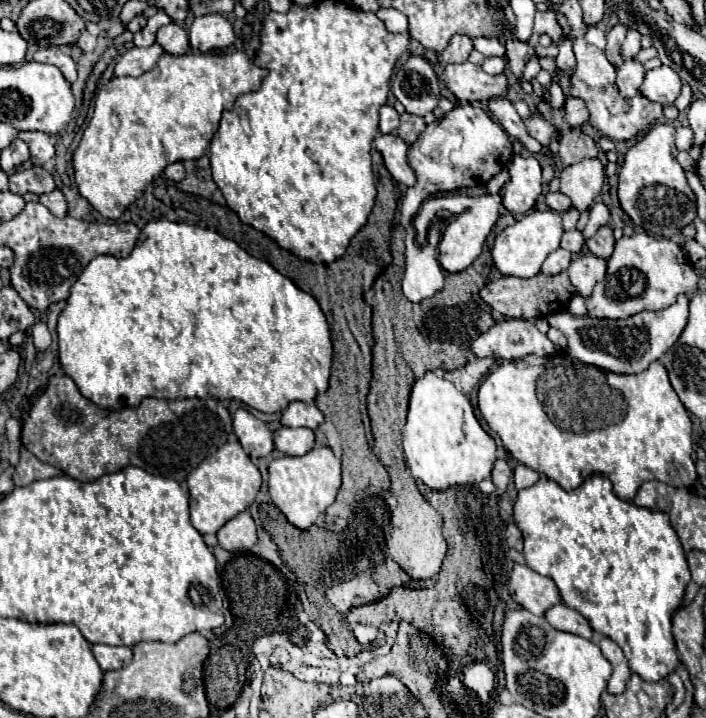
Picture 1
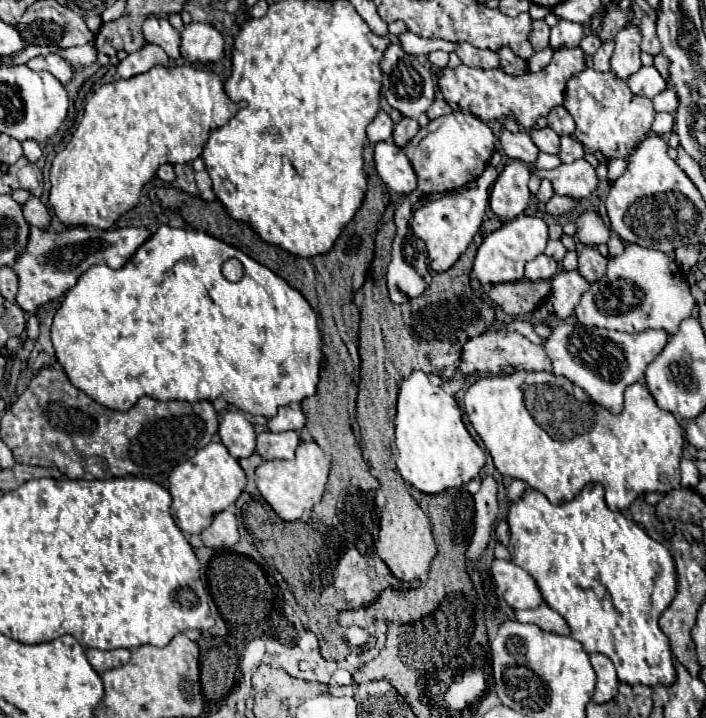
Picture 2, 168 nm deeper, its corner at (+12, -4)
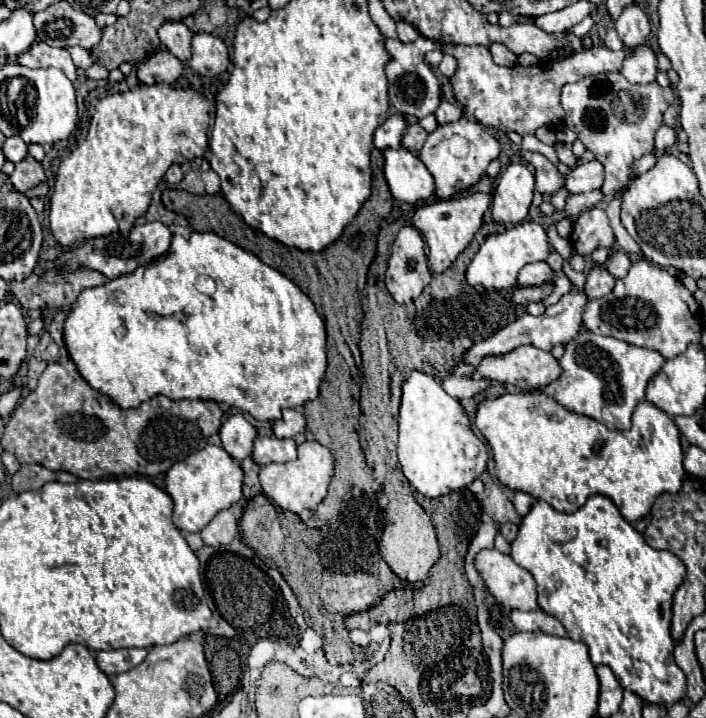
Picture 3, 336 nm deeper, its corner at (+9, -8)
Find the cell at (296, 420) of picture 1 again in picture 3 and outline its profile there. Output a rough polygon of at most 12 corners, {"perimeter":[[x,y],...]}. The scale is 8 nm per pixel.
{"perimeter":[[283,409],[283,417],[273,425],[279,439],[305,431],[301,409]]}

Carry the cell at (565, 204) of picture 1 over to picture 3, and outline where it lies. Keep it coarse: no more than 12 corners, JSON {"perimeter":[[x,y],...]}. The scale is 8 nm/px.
{"perimeter":[[603,191],[569,195],[565,213],[575,217],[603,201]]}

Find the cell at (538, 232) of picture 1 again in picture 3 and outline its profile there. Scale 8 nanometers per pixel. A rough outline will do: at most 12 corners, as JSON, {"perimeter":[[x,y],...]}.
{"perimeter":[[535,221],[489,235],[467,267],[469,285],[509,289],[523,265],[545,261]]}

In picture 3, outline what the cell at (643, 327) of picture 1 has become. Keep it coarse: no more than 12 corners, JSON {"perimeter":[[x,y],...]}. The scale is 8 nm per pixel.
{"perimeter":[[583,329],[543,387],[571,413],[631,429],[657,351]]}

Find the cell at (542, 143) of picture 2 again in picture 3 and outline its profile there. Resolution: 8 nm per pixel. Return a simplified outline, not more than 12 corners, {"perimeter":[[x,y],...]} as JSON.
{"perimeter":[[557,143],[555,151],[563,165],[569,169],[577,165],[569,145]]}

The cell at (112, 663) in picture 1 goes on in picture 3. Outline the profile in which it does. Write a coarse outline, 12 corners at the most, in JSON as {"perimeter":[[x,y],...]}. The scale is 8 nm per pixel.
{"perimeter":[[109,649],[97,665],[119,675],[147,657],[147,649]]}

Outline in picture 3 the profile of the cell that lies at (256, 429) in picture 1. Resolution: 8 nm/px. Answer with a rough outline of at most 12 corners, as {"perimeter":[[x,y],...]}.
{"perimeter":[[241,413],[221,425],[223,449],[243,461],[257,431]]}

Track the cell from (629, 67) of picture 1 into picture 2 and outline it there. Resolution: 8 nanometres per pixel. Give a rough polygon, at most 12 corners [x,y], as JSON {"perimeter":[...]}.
{"perimeter":[[624,27],[616,35],[612,73],[628,81],[640,63],[640,31]]}

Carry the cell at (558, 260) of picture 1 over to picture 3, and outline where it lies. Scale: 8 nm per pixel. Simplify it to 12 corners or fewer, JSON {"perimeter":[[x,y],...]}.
{"perimeter":[[545,261],[529,263],[517,275],[521,287],[553,281]]}

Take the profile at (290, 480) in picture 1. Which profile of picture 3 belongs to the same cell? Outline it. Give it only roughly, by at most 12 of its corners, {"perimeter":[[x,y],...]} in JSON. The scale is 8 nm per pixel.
{"perimeter":[[319,441],[261,467],[263,493],[297,515],[317,509],[333,477]]}

